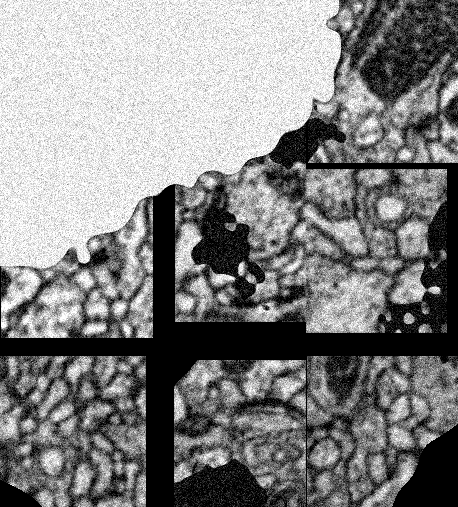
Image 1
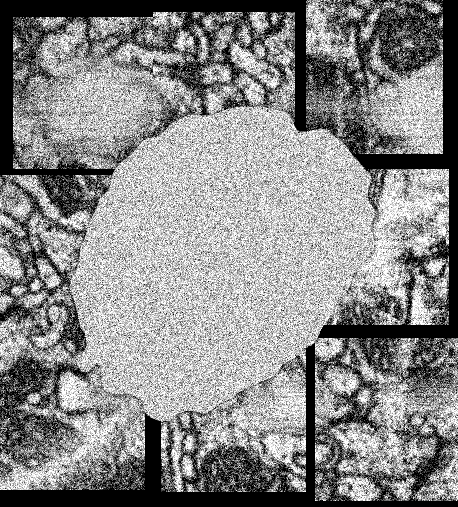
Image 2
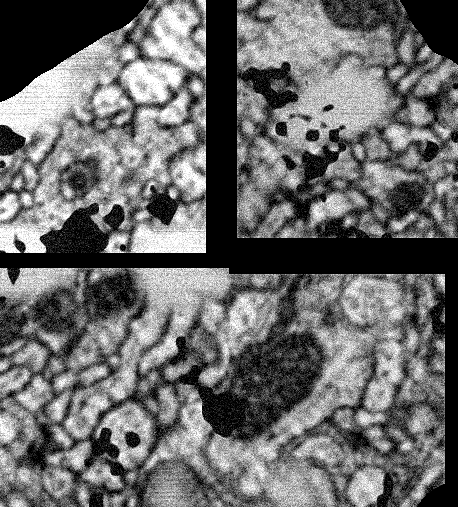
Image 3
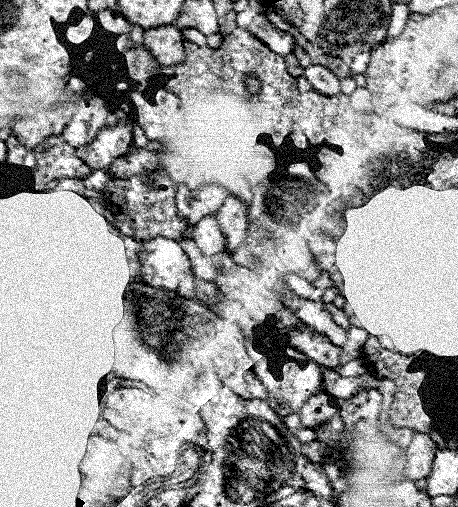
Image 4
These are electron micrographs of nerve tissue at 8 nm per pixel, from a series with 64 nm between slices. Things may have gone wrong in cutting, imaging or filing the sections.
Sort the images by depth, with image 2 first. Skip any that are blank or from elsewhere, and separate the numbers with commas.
2, 1, 3, 4

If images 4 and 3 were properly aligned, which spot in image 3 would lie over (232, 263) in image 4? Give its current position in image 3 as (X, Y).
(191, 342)

